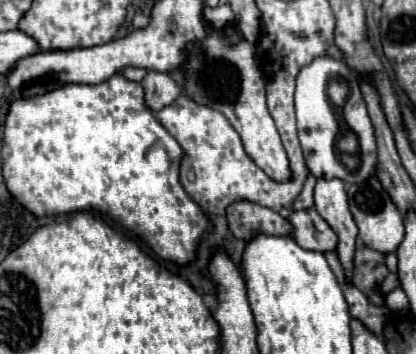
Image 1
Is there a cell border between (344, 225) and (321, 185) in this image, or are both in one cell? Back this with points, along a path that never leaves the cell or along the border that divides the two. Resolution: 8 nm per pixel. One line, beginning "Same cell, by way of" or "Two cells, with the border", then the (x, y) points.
Same cell, by way of (324, 214), (318, 198)

